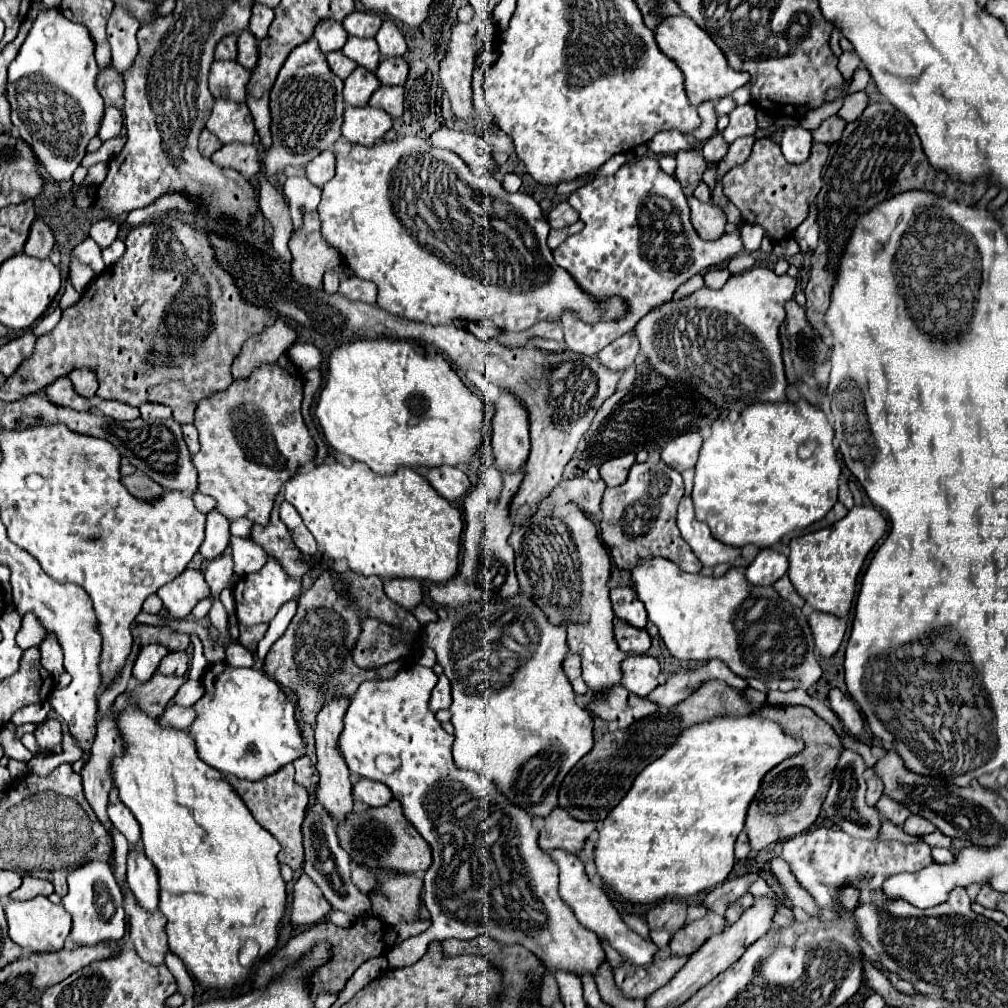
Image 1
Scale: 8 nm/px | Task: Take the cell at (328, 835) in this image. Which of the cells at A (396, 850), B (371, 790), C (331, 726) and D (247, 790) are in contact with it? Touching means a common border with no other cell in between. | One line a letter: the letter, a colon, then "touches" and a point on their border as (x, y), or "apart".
A: touches (341, 845)
B: apart
C: touches (326, 811)
D: touches (302, 842)

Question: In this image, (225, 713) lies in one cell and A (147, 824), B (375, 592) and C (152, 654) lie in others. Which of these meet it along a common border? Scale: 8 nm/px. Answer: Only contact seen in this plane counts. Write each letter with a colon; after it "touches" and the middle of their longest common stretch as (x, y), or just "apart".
A: touches (200, 758)
B: touches (274, 680)
C: apart

